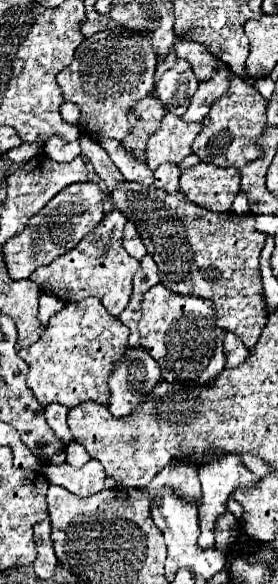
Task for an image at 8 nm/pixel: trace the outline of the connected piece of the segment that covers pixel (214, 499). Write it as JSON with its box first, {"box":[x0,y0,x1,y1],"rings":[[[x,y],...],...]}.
{"box":[198,455,260,549],"rings":[[[224,455],[212,463],[206,463],[198,469],[198,473],[200,473],[200,485],[202,485],[202,505],[200,505],[200,531],[202,531],[202,535],[198,537],[198,547],[210,549],[210,547],[214,547],[212,527],[216,523],[216,517],[224,515],[228,495],[232,491],[236,491],[238,487],[254,487],[260,481],[260,477],[256,477],[252,471],[248,471],[236,455]]]}

